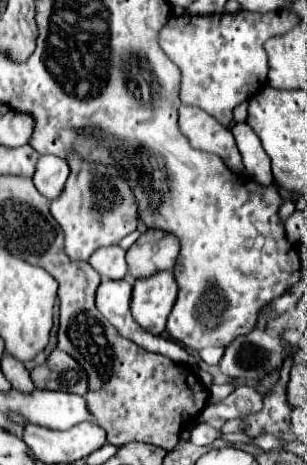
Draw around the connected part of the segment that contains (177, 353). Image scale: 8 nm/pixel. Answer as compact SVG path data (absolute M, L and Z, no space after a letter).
M103 279L101 285L97 287L97 297L95 297L95 305L97 309L101 311L101 315L119 331L119 335L123 335L125 339L131 339L135 341L137 345L141 345L143 349L147 351L153 351L153 353L161 353L161 355L167 355L169 359L173 359L175 363L183 363L183 365L189 365L189 367L197 367L197 361L195 357L183 349L179 343L175 341L169 341L161 335L151 335L147 333L145 329L141 329L139 325L135 325L133 317L131 317L131 311L129 311L129 303L131 303L131 291L133 291L133 285L127 281L127 279L119 279L119 281L111 281L111 279Z

